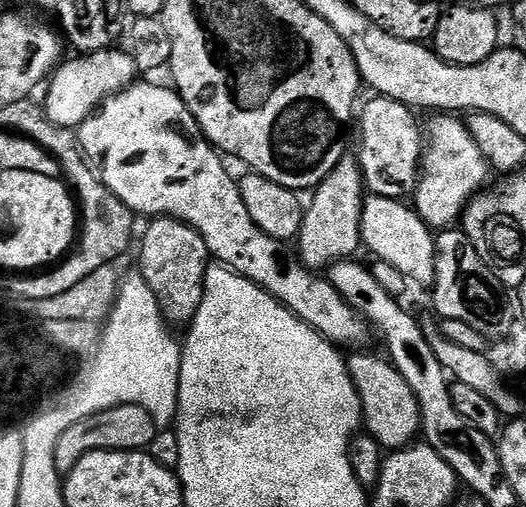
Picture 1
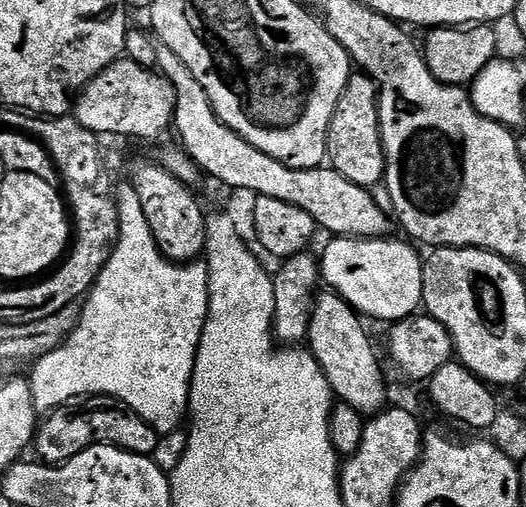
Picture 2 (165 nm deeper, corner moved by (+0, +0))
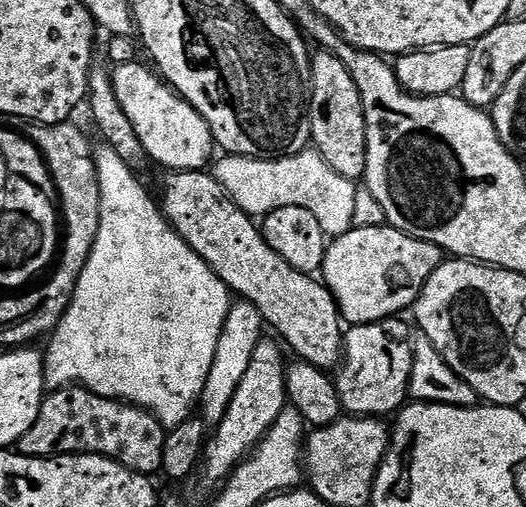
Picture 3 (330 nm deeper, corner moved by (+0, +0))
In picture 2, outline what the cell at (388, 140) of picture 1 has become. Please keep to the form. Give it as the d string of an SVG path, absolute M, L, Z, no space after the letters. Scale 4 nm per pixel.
M356 74L349 80L326 137L326 156L330 167L360 188L374 189L384 175L384 147L380 144L380 120L376 117L374 85L367 75Z

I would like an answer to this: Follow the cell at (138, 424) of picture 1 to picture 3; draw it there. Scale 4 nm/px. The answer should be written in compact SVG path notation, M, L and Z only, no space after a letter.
M73 386L57 388L45 395L38 410L38 418L34 418L34 426L30 426L30 430L26 430L26 434L22 434L18 451L22 456L95 454L116 460L122 466L132 469L133 472L159 473L165 435L166 429L160 425L160 421L151 414L145 414L136 405L118 400L107 400L105 396L94 394L88 388Z

